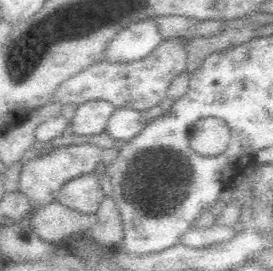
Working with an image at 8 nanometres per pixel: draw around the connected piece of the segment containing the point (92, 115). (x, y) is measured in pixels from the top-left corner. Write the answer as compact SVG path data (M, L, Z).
M106 101L84 103L78 107L70 123L70 133L72 135L98 135L106 129L106 123L113 113L114 107Z

